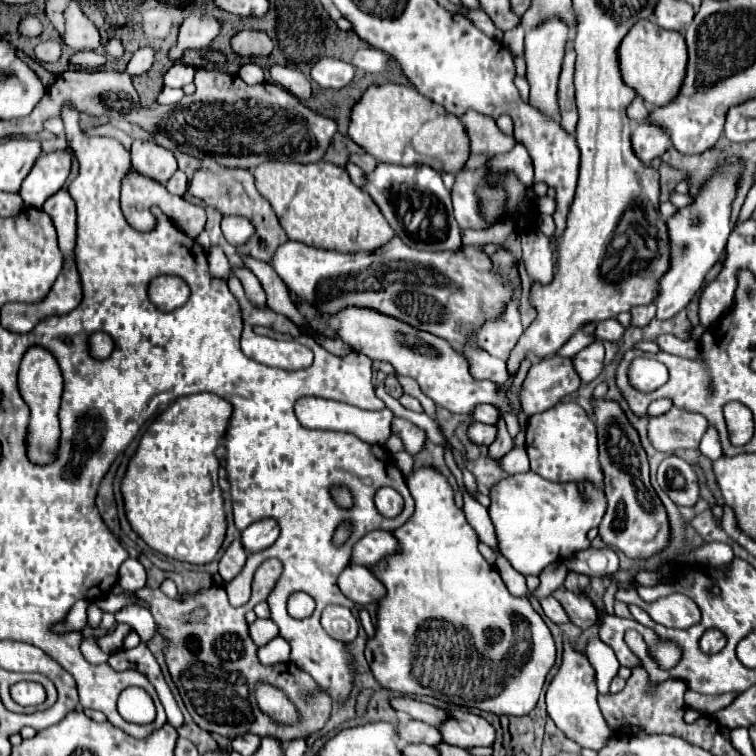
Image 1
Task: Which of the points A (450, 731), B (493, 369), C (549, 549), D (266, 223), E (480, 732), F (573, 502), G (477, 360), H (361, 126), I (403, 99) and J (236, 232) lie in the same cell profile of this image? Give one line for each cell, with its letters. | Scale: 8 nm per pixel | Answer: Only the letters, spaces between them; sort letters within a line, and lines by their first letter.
A E
B G
C F
D
H I
J

